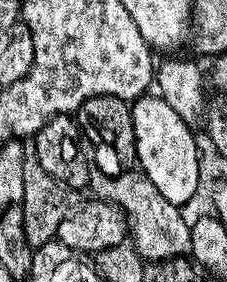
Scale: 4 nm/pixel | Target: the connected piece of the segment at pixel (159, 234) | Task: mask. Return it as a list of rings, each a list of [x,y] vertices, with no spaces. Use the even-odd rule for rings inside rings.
[[[90,167],[88,191],[98,200],[117,205],[125,213],[128,239],[142,260],[175,260],[190,255],[190,221],[185,221],[185,216],[181,213],[184,211],[178,205],[167,202],[167,198],[159,194],[155,182],[151,182],[151,178],[147,178],[144,172],[134,170],[112,176],[103,174],[103,170]]]

